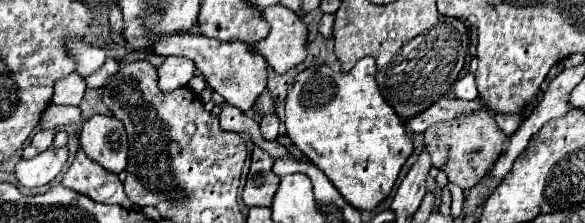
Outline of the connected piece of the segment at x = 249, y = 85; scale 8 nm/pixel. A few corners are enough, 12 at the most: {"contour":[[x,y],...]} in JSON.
{"contour":[[160,35],[156,55],[184,55],[228,105],[250,111],[266,61],[246,43]]}

